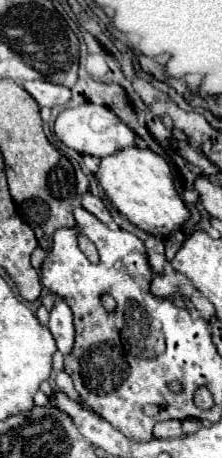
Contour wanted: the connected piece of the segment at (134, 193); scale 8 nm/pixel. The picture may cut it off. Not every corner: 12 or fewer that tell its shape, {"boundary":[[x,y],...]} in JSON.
{"boundary":[[137,146],[95,176],[131,224],[169,236],[189,218],[169,164]]}

